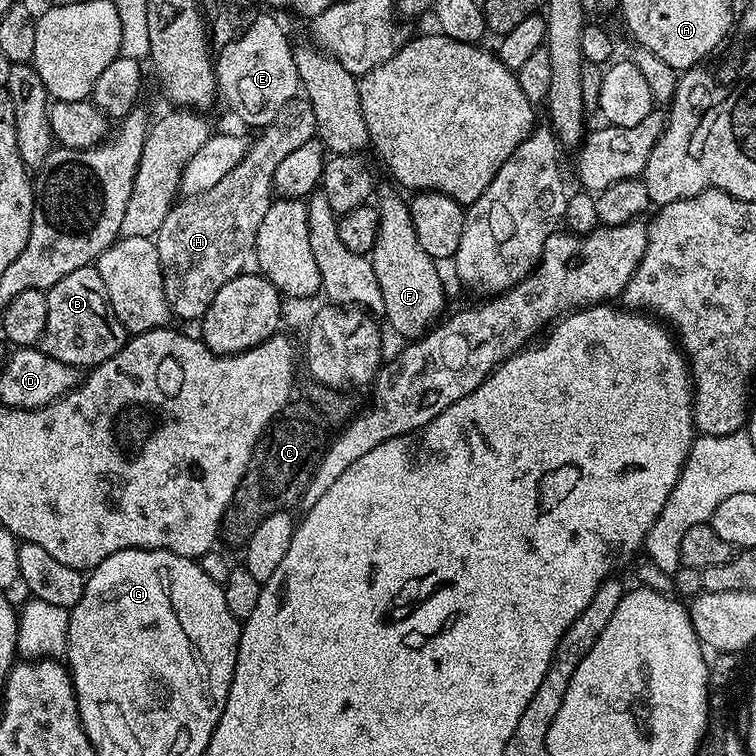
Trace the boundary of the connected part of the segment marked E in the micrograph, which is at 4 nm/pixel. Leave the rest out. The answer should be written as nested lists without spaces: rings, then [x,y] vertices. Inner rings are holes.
[[[257,15],[256,21],[230,46],[219,49],[214,60],[216,87],[228,108],[244,124],[263,130],[279,120],[288,103],[301,91],[294,44],[272,16]]]

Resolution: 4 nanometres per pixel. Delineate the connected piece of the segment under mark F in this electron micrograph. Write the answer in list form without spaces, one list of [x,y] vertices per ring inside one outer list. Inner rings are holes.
[[[382,188],[379,189],[378,199],[374,204],[380,211],[380,222],[378,238],[375,239],[370,259],[382,289],[383,317],[387,318],[396,333],[404,336],[403,339],[414,340],[421,337],[440,318],[438,316],[444,308],[444,284],[438,272],[439,265],[422,250],[417,235],[414,234],[409,201],[403,200],[399,191],[396,193]]]

